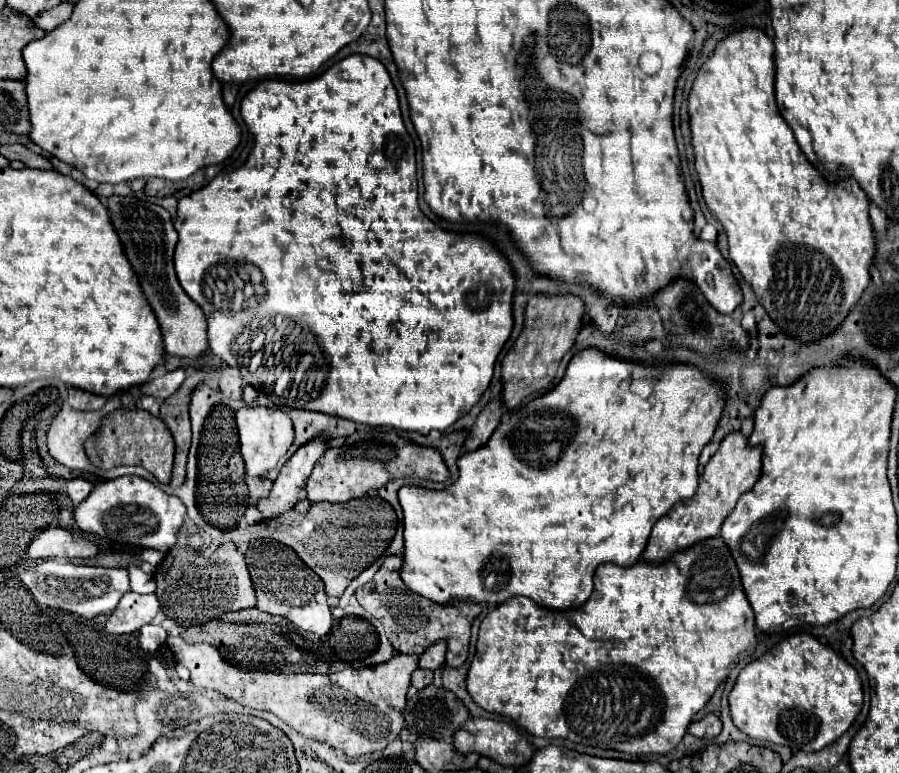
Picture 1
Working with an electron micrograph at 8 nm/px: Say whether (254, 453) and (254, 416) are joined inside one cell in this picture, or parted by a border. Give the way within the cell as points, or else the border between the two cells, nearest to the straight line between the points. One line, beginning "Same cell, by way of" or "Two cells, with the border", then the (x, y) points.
Same cell, by way of (254, 435)

